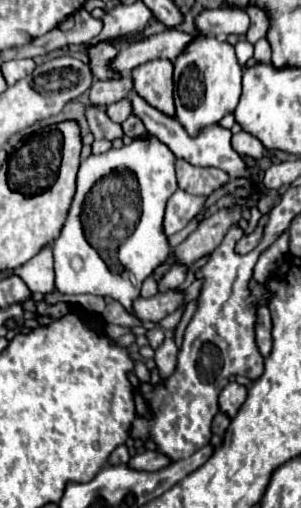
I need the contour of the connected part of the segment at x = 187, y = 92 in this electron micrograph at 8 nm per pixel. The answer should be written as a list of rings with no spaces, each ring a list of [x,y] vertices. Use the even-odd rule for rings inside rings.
[[[196,35],[174,61],[174,103],[176,119],[190,135],[206,125],[218,123],[224,115],[232,113],[242,93],[242,69],[236,59],[234,47],[228,41],[218,41],[212,35]]]

